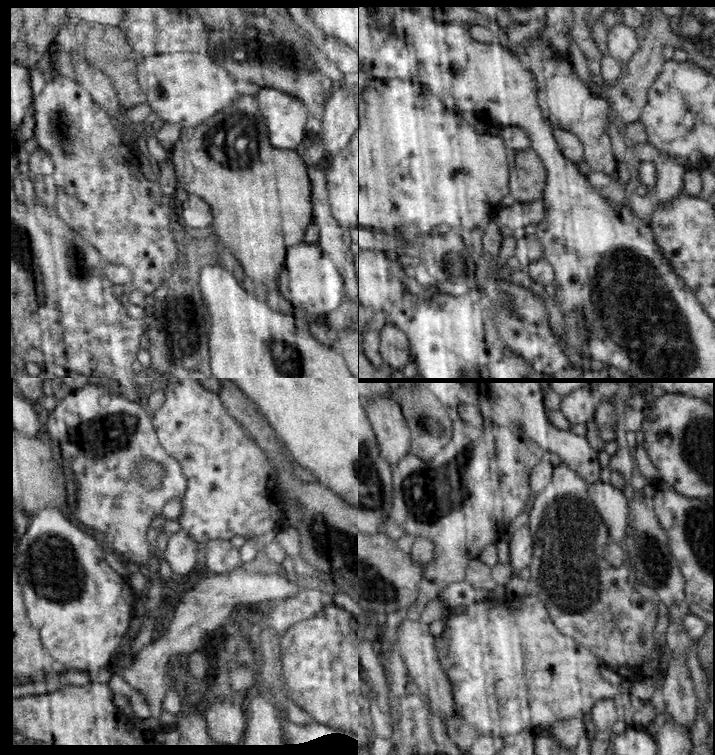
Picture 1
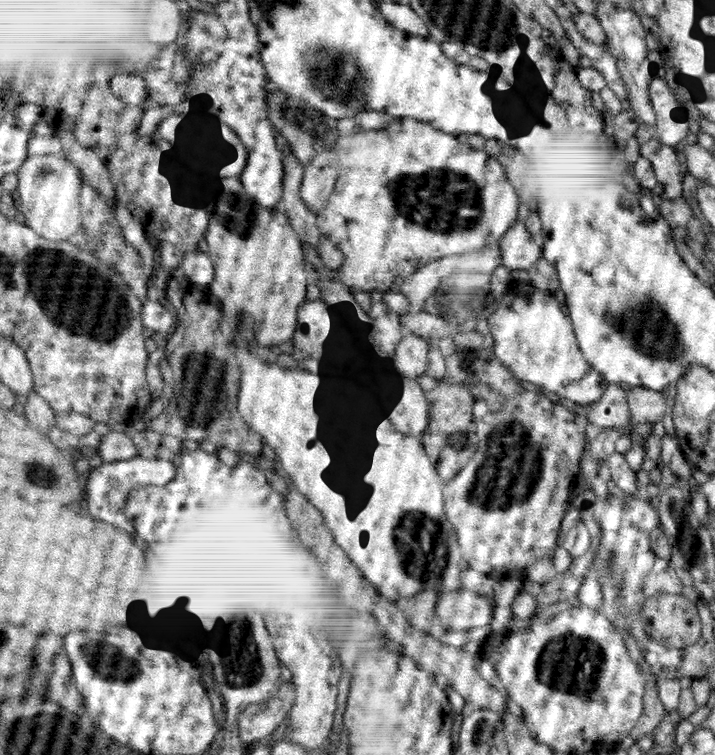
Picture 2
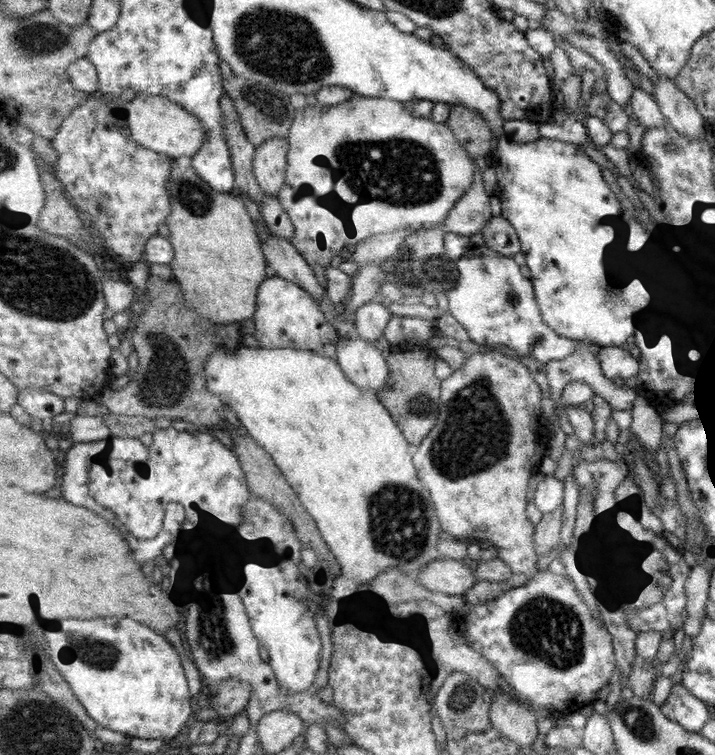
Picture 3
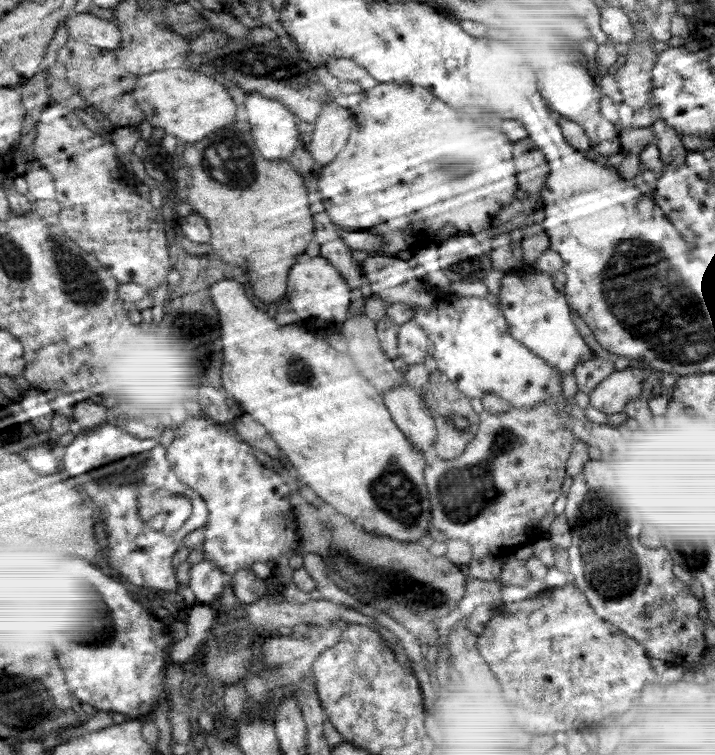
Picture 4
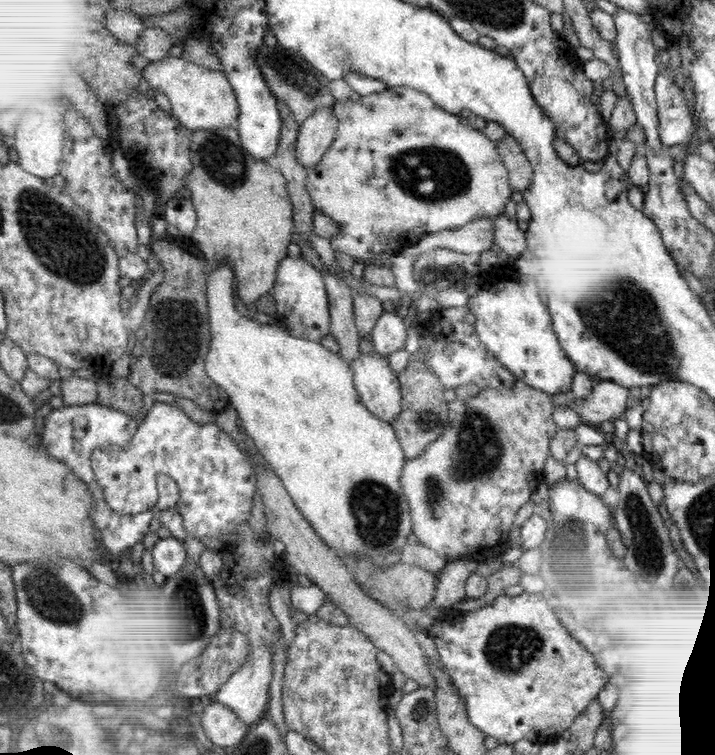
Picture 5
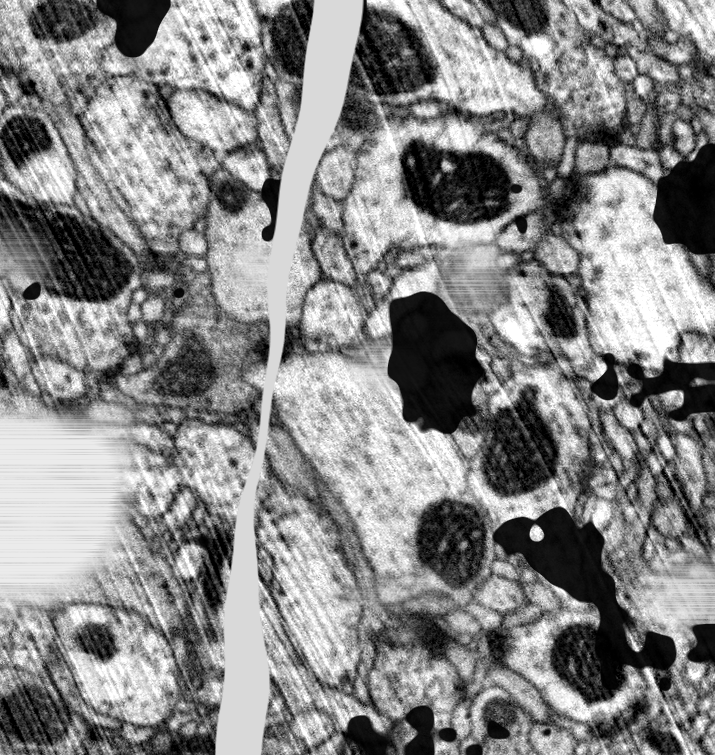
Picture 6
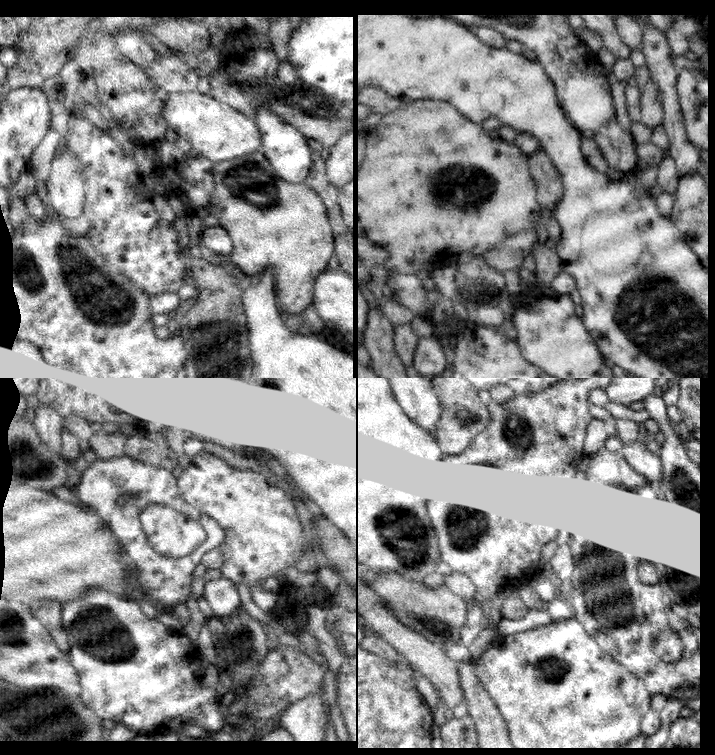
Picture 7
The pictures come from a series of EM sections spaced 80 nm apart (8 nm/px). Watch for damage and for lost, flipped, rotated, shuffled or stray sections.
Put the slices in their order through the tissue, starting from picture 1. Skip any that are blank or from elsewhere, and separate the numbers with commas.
1, 4, 7, 5, 2, 3, 6

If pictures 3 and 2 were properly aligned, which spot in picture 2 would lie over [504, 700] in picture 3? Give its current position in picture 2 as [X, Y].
[526, 737]

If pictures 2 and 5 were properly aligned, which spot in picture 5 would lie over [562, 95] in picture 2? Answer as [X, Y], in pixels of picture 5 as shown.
[564, 84]

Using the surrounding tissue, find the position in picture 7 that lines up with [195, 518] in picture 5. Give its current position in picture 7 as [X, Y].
[244, 554]

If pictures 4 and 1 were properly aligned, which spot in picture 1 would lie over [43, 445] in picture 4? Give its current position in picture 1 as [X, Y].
[30, 401]

